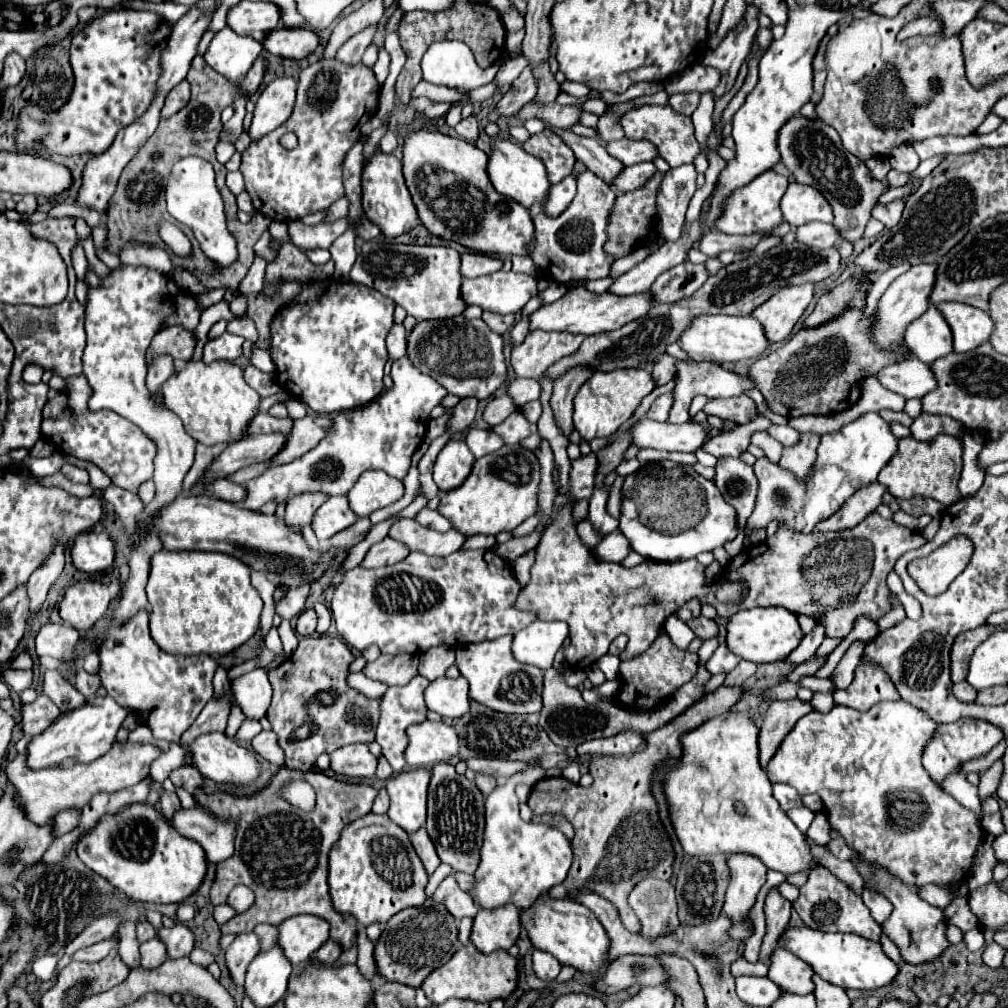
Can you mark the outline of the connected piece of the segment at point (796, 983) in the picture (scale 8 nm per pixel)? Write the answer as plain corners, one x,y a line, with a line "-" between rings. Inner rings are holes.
777,949
771,955
767,977
787,993
807,995
807,993
813,993
815,989
811,979
813,969
793,953
787,953
785,949

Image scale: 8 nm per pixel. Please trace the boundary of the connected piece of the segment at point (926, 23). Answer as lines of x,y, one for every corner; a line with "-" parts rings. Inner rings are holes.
927,17
915,19
911,25
907,25
901,33
898,33
897,40
903,41
907,37
919,35
919,33
935,33
937,29
939,29
939,21
935,21
935,19
927,19

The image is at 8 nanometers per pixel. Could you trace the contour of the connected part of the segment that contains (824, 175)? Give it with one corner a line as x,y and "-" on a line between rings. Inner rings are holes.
801,113
793,115
779,129
777,149
781,153
781,163
791,171
795,181
819,189
831,203
835,213
833,225
839,231
839,237
851,243
861,239
865,225
871,219
871,209
875,207
877,197
889,187
889,183
873,179
867,165
849,153
843,147
839,133
821,119
807,119

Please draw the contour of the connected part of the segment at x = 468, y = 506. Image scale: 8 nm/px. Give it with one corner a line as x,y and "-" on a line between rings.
503,445
499,451
489,453
475,461
471,475
455,489
439,495
437,511
453,523
453,529
465,537
483,533
483,535
497,535
501,531
513,531
521,525
527,517
535,515
535,501
539,491
539,463
535,461
535,453
521,447
521,445

